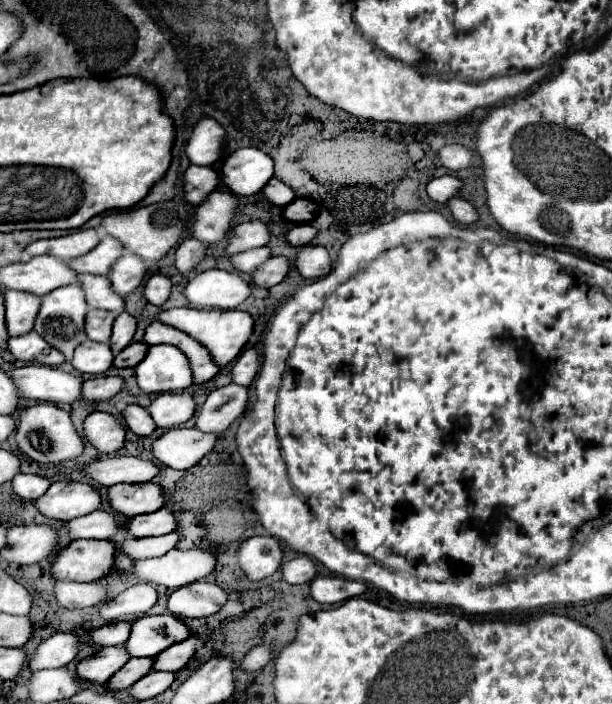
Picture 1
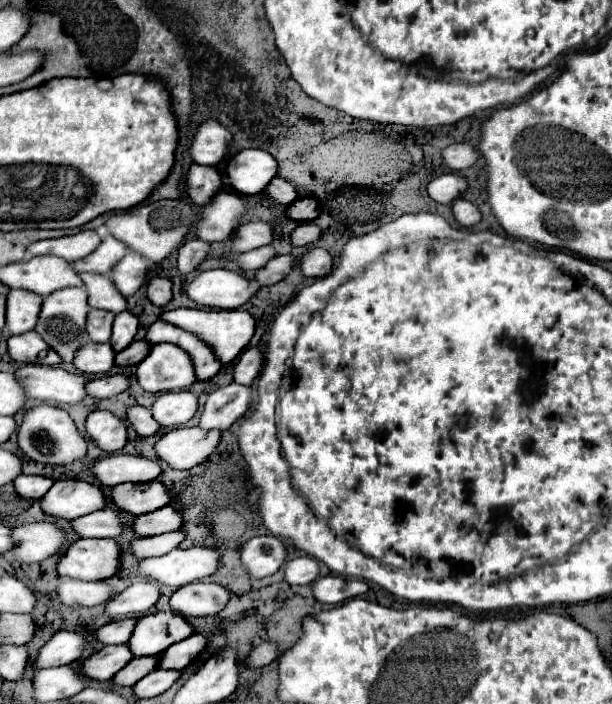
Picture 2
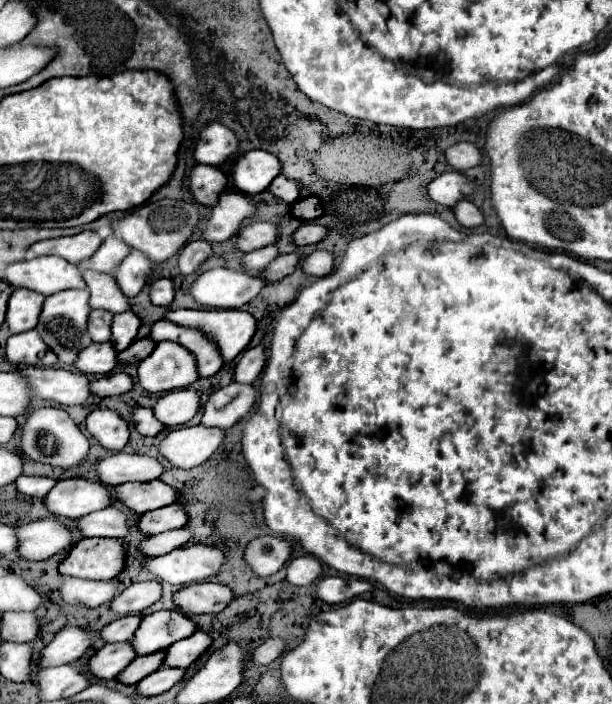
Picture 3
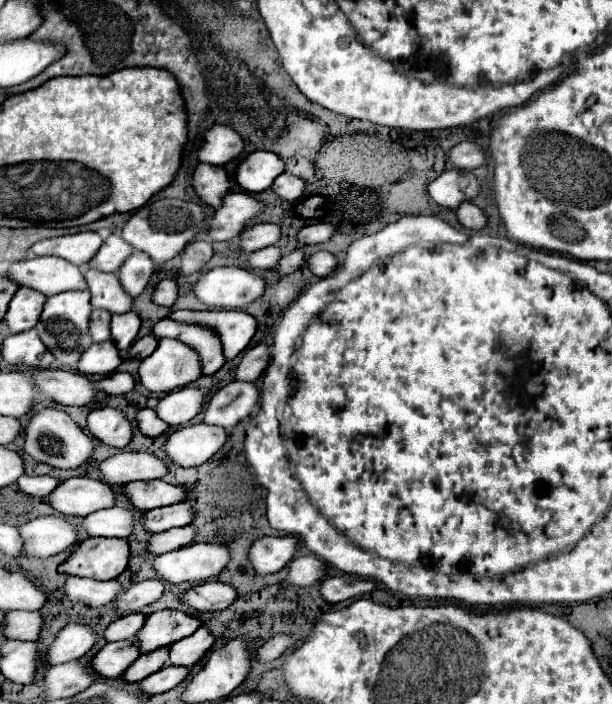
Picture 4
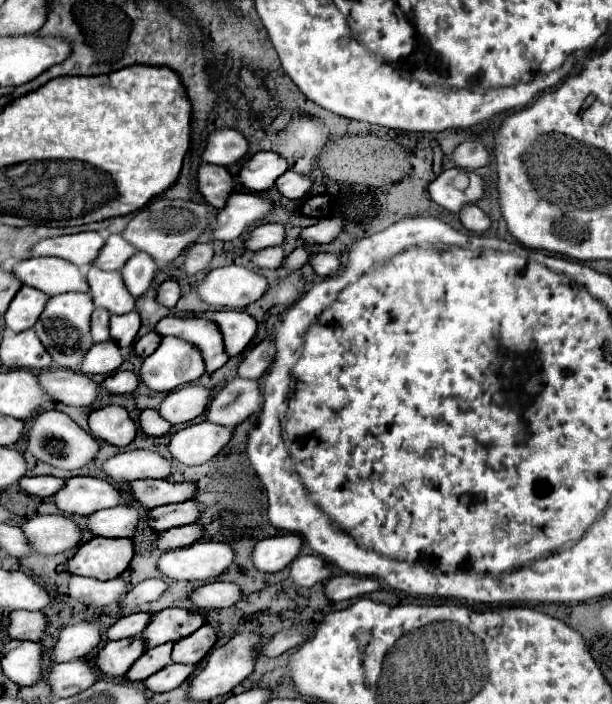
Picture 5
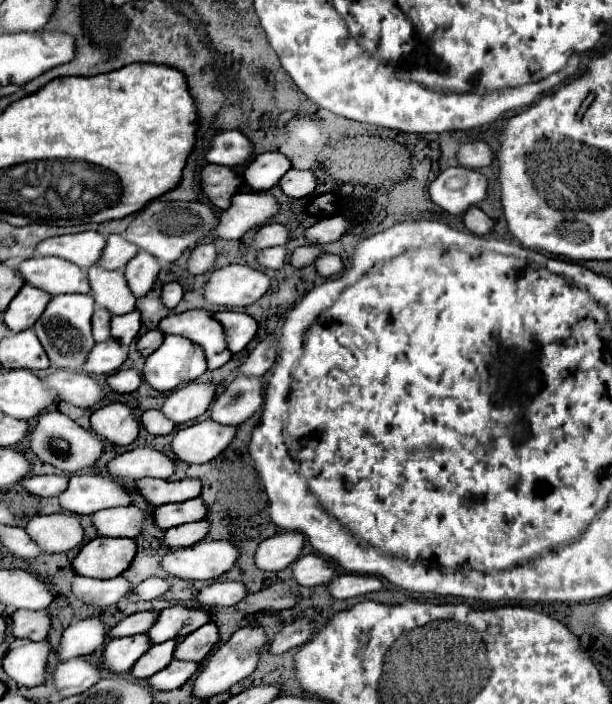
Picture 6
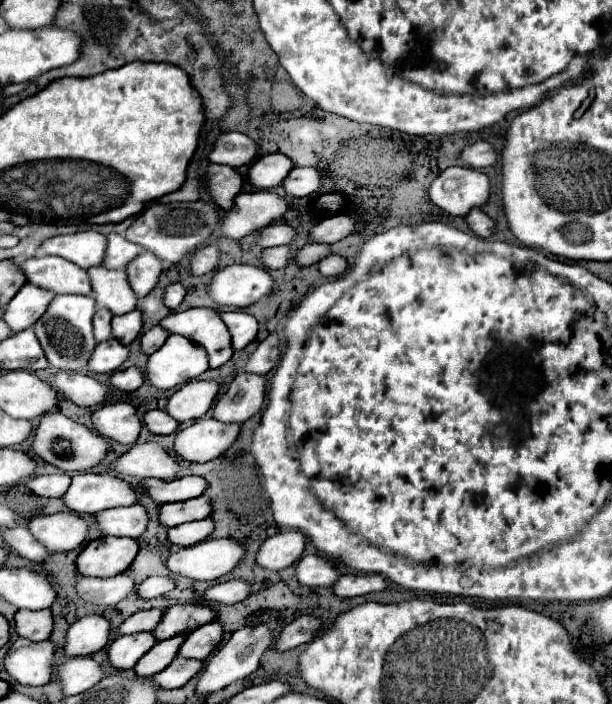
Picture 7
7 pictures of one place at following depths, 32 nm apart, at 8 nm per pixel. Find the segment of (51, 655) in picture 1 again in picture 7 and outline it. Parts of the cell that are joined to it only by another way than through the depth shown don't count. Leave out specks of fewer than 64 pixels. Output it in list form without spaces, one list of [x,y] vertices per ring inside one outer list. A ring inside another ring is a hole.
[[[98,614],[84,616],[76,620],[66,632],[64,654],[70,656],[90,656],[102,650],[112,638],[110,622]]]

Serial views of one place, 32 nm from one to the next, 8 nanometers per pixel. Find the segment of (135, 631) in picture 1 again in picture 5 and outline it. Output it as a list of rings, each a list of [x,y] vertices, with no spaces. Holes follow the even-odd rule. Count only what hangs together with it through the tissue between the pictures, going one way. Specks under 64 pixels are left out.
[[[166,608],[162,612],[152,614],[140,638],[144,640],[146,648],[156,648],[166,642],[178,642],[188,634],[196,632],[204,624],[204,616],[200,612],[188,612],[180,608]]]

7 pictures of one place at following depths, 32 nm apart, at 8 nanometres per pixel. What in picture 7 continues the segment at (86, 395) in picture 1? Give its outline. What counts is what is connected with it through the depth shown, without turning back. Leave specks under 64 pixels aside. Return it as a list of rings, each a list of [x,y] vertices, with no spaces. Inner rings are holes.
[[[126,368],[126,370],[118,370],[110,376],[110,384],[118,390],[124,390],[124,392],[134,392],[142,386],[144,382],[144,376],[138,368]]]

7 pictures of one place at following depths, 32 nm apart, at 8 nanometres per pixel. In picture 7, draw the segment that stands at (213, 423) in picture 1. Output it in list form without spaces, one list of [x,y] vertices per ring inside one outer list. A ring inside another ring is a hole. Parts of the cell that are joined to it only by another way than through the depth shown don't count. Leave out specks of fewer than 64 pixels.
[[[240,372],[226,394],[214,404],[214,418],[226,424],[242,424],[252,418],[262,406],[266,396],[266,378]]]

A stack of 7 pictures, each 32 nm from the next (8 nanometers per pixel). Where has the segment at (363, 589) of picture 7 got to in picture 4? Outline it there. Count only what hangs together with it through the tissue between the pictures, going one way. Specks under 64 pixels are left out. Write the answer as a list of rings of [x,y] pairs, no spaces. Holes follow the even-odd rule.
[[[328,576],[320,582],[320,594],[326,602],[338,604],[342,600],[350,600],[374,590],[374,582],[356,578],[356,576]]]

